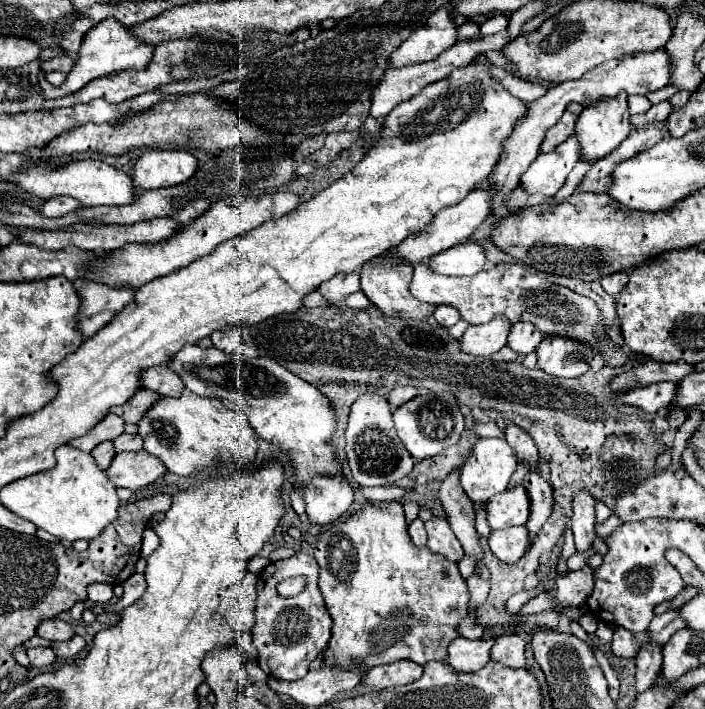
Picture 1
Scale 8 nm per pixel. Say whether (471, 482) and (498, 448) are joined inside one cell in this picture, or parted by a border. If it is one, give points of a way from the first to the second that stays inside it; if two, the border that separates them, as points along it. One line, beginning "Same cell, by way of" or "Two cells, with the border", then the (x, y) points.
Same cell, by way of (494, 468)

